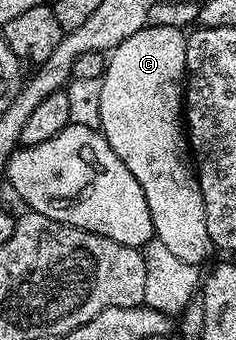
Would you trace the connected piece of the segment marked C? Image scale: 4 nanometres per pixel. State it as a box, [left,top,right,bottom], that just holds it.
[99,26,213,265]

